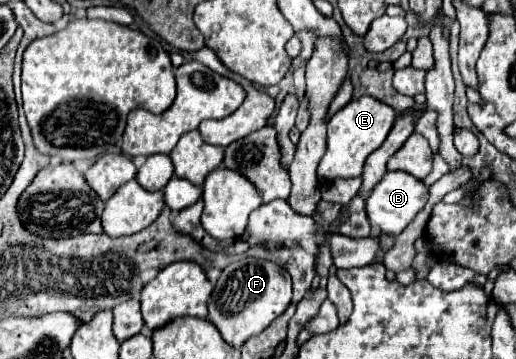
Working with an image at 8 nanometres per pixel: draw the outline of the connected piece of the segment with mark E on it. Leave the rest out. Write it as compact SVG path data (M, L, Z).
M361 96L357 100L351 100L327 124L327 150L319 162L317 178L335 180L335 178L361 176L367 156L385 142L395 118L397 118L397 112L377 98Z

